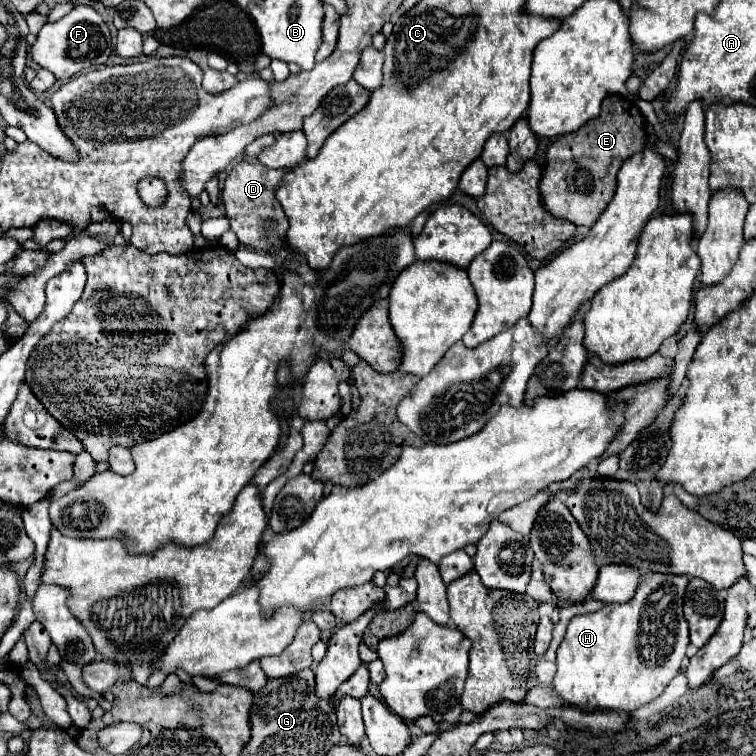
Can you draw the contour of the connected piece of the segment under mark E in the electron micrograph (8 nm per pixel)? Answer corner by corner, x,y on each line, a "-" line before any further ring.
607,96
601,104
601,114
583,124
583,132
577,130
563,134
551,142
547,150
545,174
539,186
545,208
553,216
591,228
613,198
617,170
621,168
623,160
643,148
645,136
645,118
639,106
627,98

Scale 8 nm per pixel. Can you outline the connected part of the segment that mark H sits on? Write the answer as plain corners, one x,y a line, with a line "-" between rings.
649,572
639,576
639,588
629,602
605,604
601,610
591,614
575,616
569,626
565,640
557,648
557,672
553,686
557,694
575,706
589,708
611,708
633,712
643,704
659,698
669,680
681,670
689,642
689,628
683,616
683,596
689,584
687,576

